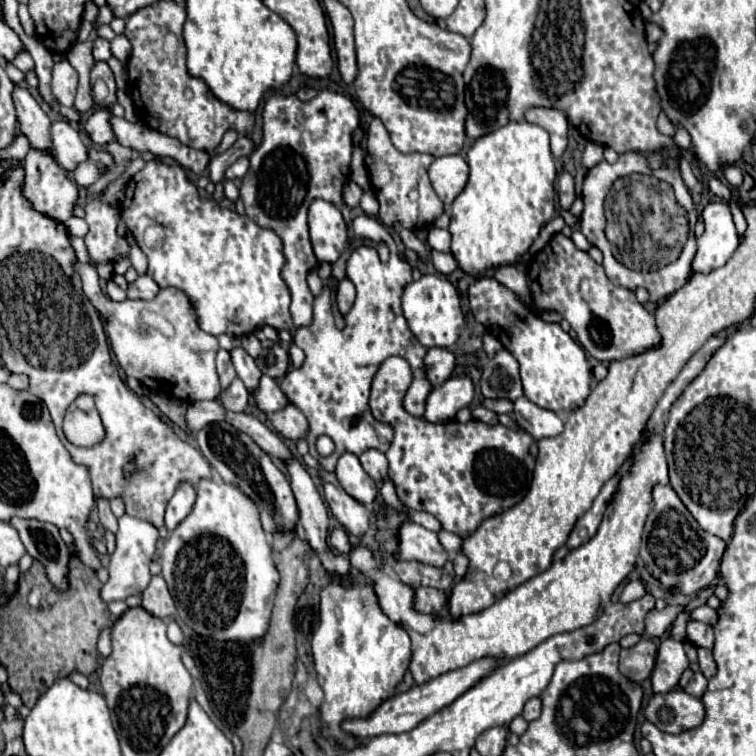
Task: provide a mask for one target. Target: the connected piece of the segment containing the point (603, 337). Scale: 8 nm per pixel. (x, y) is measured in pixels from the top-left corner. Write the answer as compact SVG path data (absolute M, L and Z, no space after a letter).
M556 233L530 263L528 283L534 303L540 309L562 313L576 331L580 345L598 361L622 361L662 343L654 323L654 313L646 311L630 289L612 285L604 267L586 251L574 249L574 243L560 233Z

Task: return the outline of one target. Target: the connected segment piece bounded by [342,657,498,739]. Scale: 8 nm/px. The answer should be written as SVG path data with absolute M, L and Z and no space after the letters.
M486 657L486 659L480 659L480 661L474 661L474 663L466 665L462 669L448 671L448 673L436 677L436 679L430 679L424 685L412 685L406 693L400 693L400 695L394 695L394 697L386 699L366 719L348 719L348 721L342 721L342 731L348 733L348 735L352 733L354 737L360 737L360 739L366 739L366 737L370 739L370 737L376 737L376 735L382 735L382 733L406 733L406 731L414 729L418 723L422 723L426 717L434 715L436 711L440 711L442 707L446 707L454 699L458 699L464 691L468 691L484 675L488 675L496 665L498 665L496 659Z

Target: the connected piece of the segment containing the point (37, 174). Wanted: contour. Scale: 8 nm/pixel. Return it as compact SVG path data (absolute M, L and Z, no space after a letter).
M30 149L26 155L26 171L24 171L24 183L22 183L22 195L30 201L34 211L48 215L50 219L56 219L58 223L64 223L72 217L72 209L78 199L76 185L66 177L66 173L56 165L56 159L48 153Z

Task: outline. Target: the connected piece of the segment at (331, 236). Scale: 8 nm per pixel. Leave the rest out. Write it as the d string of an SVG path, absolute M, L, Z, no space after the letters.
M314 199L308 207L310 239L318 261L334 263L346 247L348 231L340 209L324 199Z

